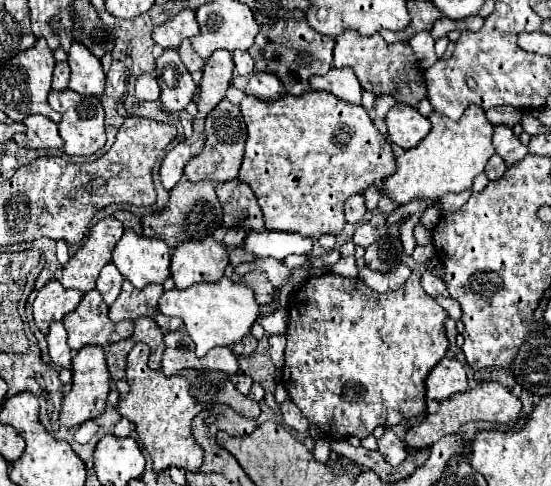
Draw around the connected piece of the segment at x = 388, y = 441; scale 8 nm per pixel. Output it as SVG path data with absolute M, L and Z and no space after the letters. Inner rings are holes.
M386 428L384 436L378 440L378 452L380 452L380 454L386 458L386 462L392 464L392 466L398 466L398 464L408 456L404 442L402 442L390 428Z

